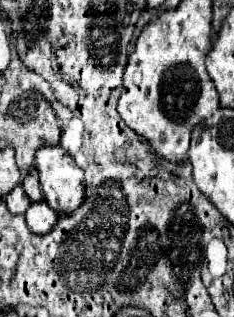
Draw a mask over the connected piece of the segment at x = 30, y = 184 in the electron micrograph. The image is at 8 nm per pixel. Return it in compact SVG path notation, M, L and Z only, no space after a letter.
M36 170L28 172L28 176L22 180L22 186L24 186L24 190L26 190L26 194L32 202L42 200L42 190L40 190L40 184L38 184L38 172Z

